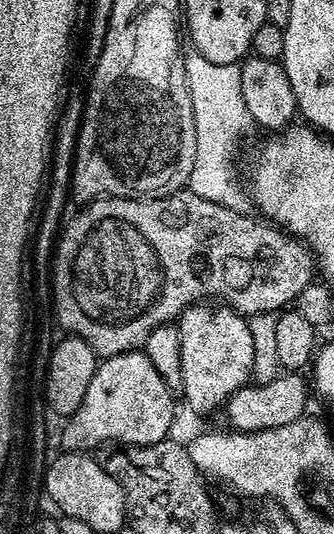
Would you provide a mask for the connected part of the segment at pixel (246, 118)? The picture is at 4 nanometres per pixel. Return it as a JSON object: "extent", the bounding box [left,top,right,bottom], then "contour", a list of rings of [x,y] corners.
{"extent":[184,51,253,210],"contour":[[[189,51],[184,58],[184,65],[186,66],[186,84],[187,90],[190,94],[190,102],[192,103],[192,113],[194,114],[194,130],[196,131],[196,149],[194,150],[194,170],[190,170],[190,178],[188,179],[186,188],[187,191],[198,194],[198,198],[206,198],[210,202],[218,202],[227,208],[234,208],[237,210],[243,209],[245,200],[246,204],[246,188],[240,185],[240,176],[236,173],[236,151],[240,148],[240,139],[244,136],[244,131],[253,123],[251,114],[247,112],[245,99],[242,98],[241,86],[241,70],[237,64],[214,64],[206,58],[202,58],[199,52]]]}

